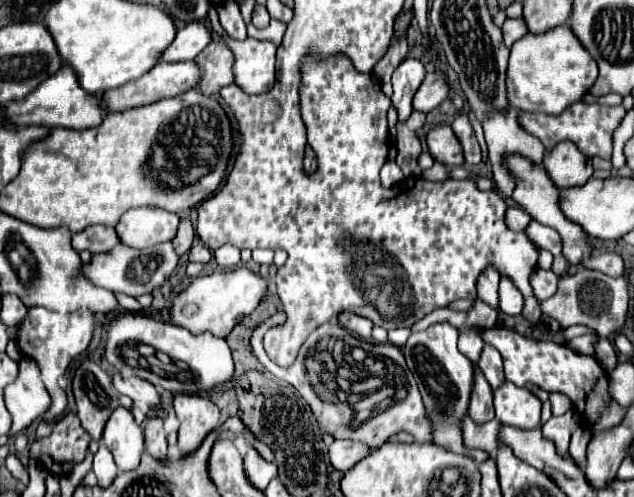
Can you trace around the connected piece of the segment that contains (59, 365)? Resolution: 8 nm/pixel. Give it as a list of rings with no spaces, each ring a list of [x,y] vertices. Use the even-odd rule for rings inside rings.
[[[33,309],[33,311],[27,311],[25,319],[21,321],[19,325],[19,331],[17,331],[17,343],[19,343],[19,349],[27,355],[27,357],[33,357],[37,363],[39,363],[39,369],[41,369],[41,375],[43,375],[43,381],[45,381],[45,387],[47,391],[51,393],[53,397],[53,405],[51,409],[41,417],[45,421],[55,421],[59,419],[63,413],[65,413],[65,405],[67,405],[67,397],[65,397],[65,391],[57,385],[57,377],[61,377],[65,373],[65,369],[69,367],[69,361],[73,357],[77,357],[79,353],[83,353],[91,341],[91,333],[93,333],[93,325],[95,325],[95,319],[93,319],[93,313],[91,311],[73,311],[73,313],[53,313],[53,311],[45,311],[45,309]]]

